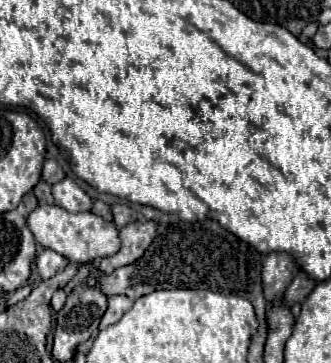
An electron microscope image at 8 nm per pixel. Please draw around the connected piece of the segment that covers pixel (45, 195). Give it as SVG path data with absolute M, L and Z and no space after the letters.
M43 179L33 187L33 195L37 197L39 203L53 203L53 195L51 195L51 185L45 183Z

